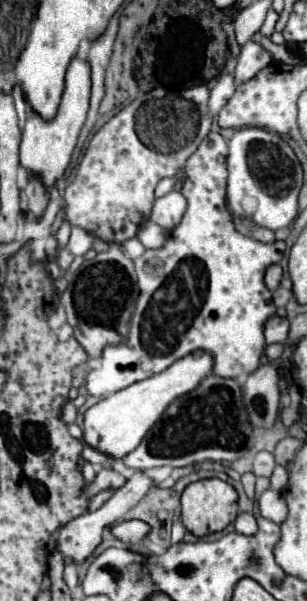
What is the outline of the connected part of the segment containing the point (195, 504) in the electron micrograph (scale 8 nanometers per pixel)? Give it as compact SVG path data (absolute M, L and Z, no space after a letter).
M202 479L190 483L182 493L182 523L196 537L204 537L216 531L222 531L238 515L238 495L236 489L222 479Z

